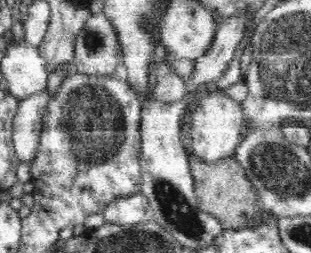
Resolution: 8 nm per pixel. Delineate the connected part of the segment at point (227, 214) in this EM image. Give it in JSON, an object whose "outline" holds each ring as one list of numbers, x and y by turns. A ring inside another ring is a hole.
{"outline":[[191,151,188,154,188,162,195,179,195,195,199,200,200,209,209,216,216,217,216,220,220,221,221,229,238,232,238,228,244,228,242,218,254,216,254,212,261,209,258,191,251,185,246,171,239,165,235,156,224,158,224,162,220,164,205,164]]}

